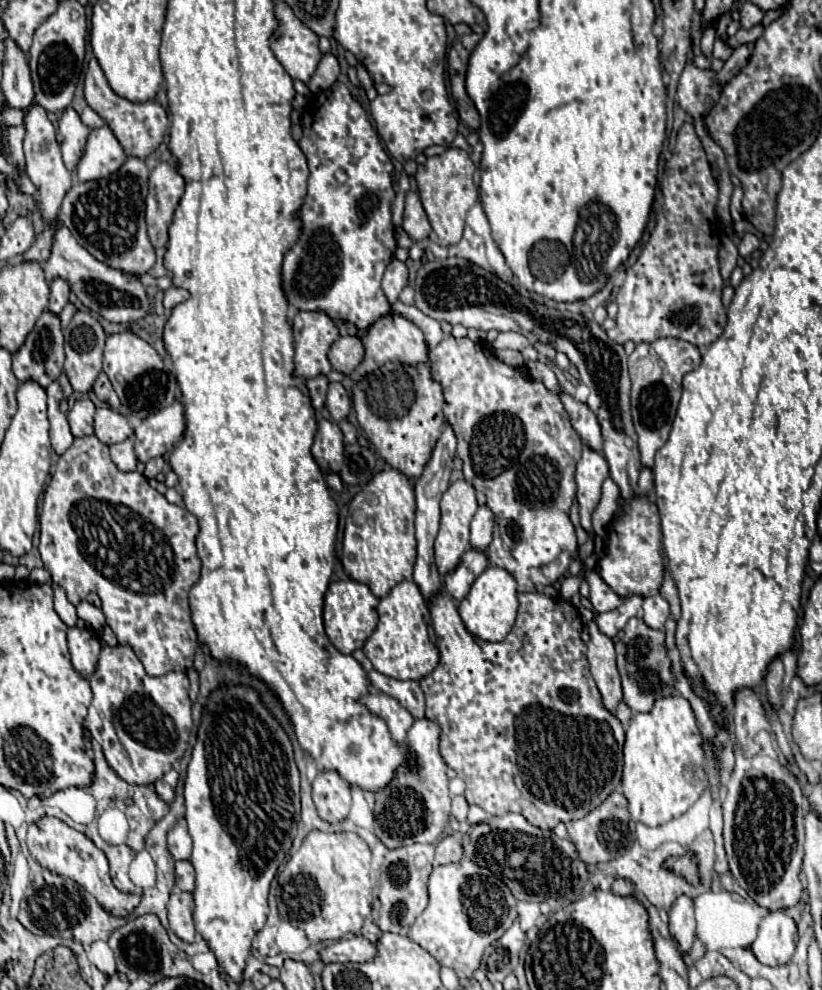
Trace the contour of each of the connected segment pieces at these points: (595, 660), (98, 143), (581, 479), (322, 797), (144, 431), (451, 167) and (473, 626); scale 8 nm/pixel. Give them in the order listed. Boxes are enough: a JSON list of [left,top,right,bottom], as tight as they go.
[[586,620,622,714],[76,124,126,180],[576,446,608,532],[312,772,350,824],[134,404,182,462],[416,148,478,246],[458,566,518,642]]

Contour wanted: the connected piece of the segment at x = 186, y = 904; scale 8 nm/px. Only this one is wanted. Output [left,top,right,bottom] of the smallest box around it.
[168,892,196,942]

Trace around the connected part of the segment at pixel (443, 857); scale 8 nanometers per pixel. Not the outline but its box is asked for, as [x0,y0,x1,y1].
[434,840,462,866]

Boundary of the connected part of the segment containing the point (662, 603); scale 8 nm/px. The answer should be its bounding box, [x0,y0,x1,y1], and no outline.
[642,596,670,630]

